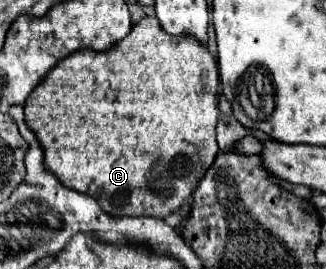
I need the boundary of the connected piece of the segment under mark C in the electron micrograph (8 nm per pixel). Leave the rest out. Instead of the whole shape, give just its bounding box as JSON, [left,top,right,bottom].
[25,16,219,218]

